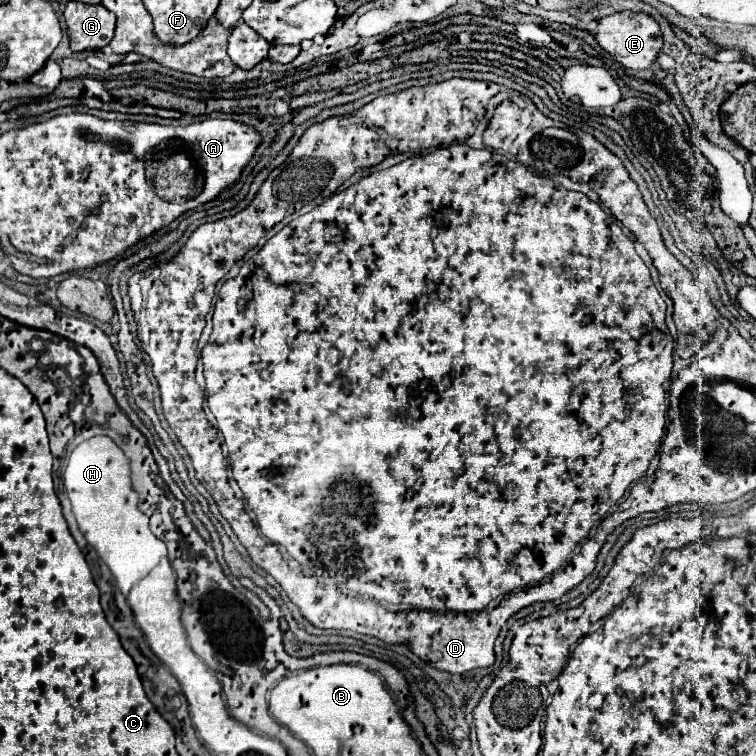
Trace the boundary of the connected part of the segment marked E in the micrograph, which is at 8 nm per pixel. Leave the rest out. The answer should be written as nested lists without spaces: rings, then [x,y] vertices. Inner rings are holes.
[[[630,10],[600,18],[594,38],[608,54],[612,54],[622,66],[626,66],[630,70],[644,70],[644,68],[652,66],[662,48],[662,32],[660,32],[658,24],[654,22],[654,18],[650,18],[646,14],[630,12]]]

